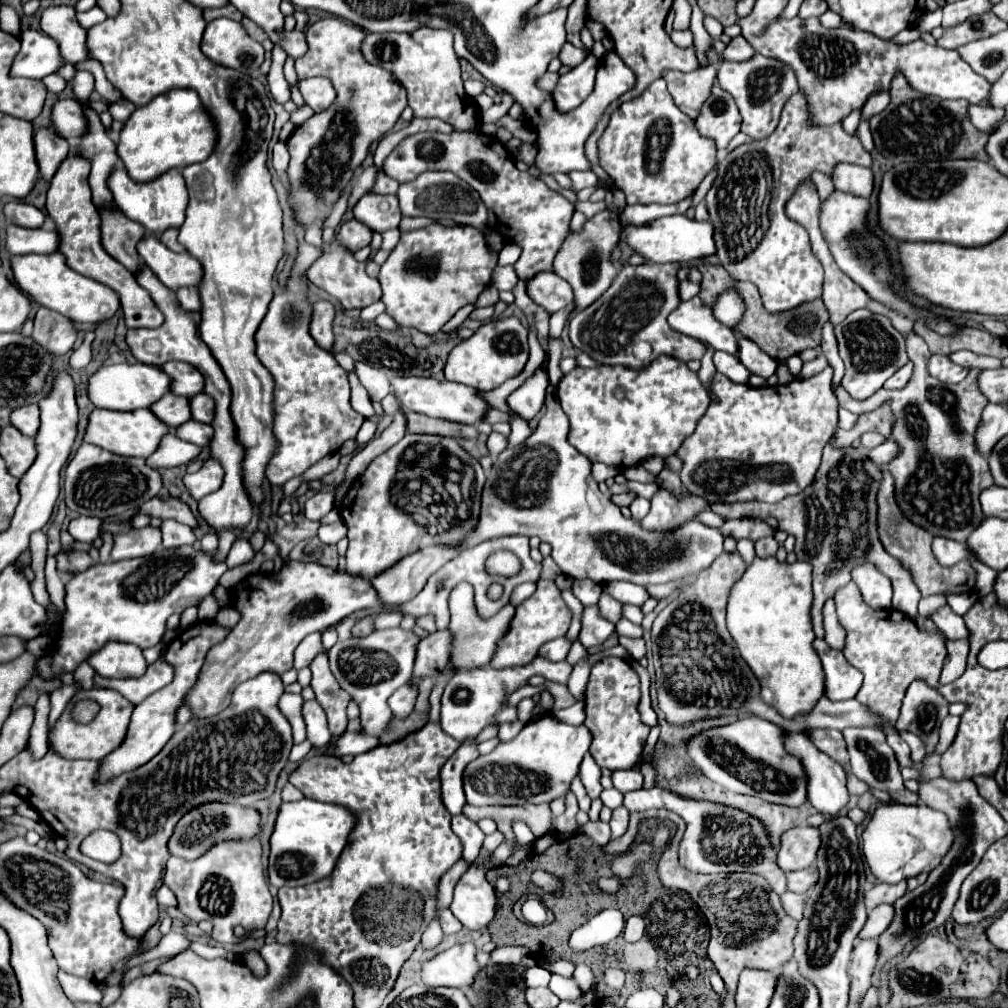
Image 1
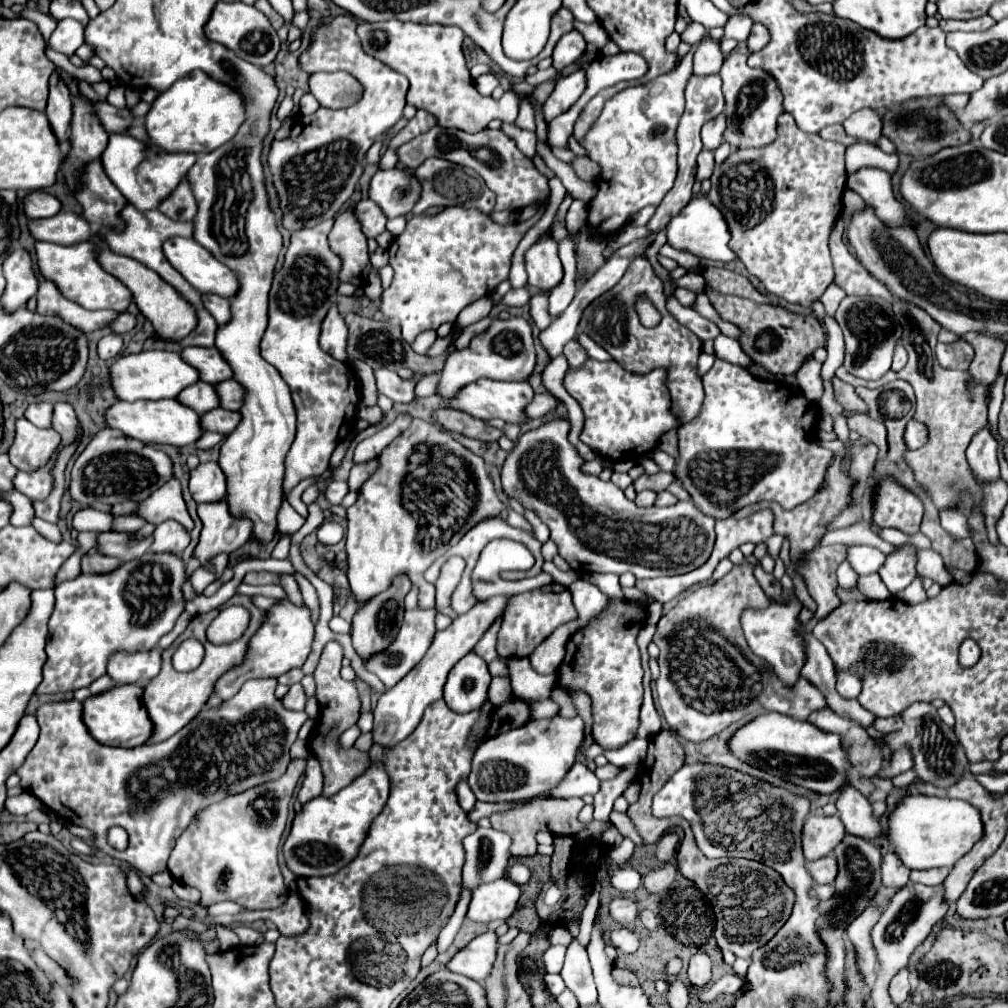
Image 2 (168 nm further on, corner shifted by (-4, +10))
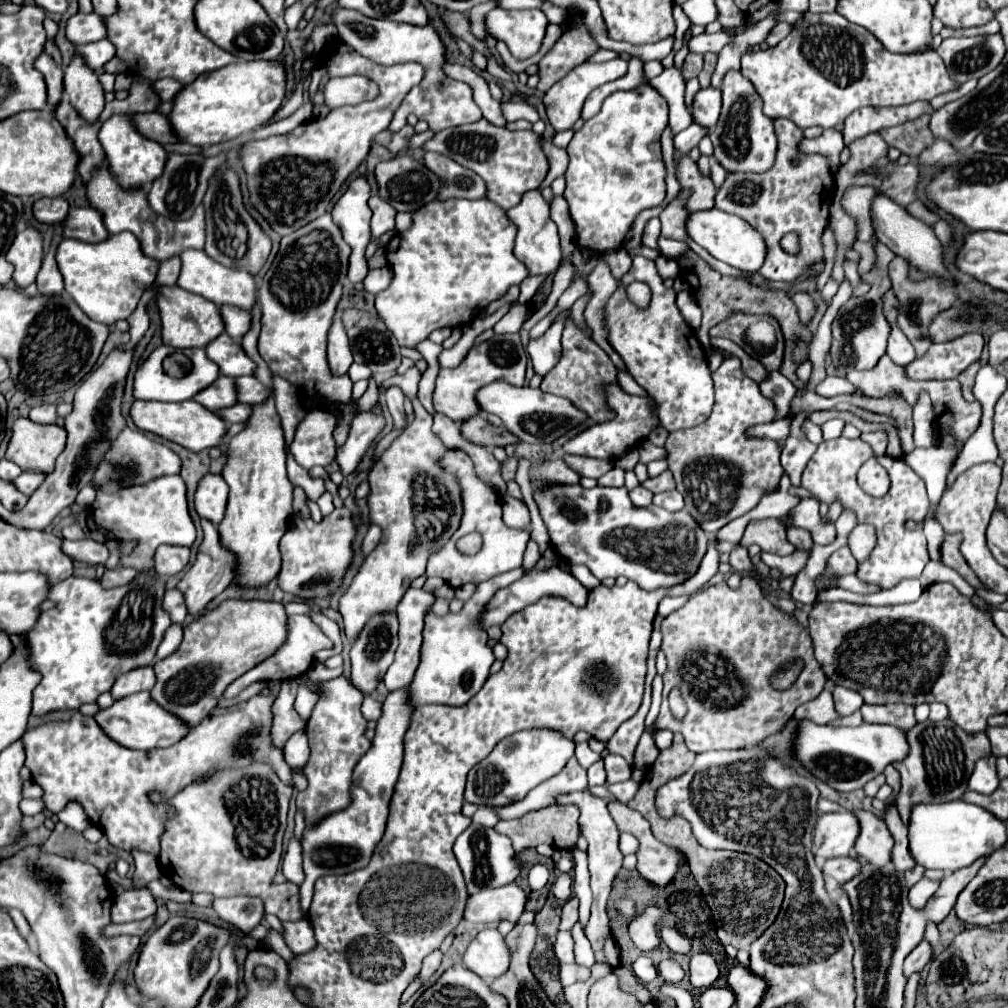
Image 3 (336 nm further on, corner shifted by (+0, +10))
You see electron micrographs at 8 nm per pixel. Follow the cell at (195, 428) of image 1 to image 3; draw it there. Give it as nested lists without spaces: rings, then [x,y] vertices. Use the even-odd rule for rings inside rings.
[[[235,403],[235,405],[227,407],[227,409],[221,409],[217,415],[223,417],[223,421],[227,421],[227,423],[245,423],[249,419],[249,415],[251,415],[251,405]]]

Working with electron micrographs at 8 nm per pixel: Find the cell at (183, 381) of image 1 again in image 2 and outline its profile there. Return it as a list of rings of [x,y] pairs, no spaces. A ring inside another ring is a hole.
[[[185,347],[181,355],[183,359],[187,359],[187,363],[191,363],[193,367],[199,367],[201,381],[221,383],[233,377],[231,365],[223,359],[217,347]]]

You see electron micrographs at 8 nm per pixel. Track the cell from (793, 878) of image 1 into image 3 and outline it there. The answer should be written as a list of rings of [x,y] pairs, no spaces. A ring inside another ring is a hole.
[[[835,857],[835,859],[827,859],[821,871],[825,877],[833,877],[837,883],[847,883],[859,873],[859,863],[857,859],[851,857]]]

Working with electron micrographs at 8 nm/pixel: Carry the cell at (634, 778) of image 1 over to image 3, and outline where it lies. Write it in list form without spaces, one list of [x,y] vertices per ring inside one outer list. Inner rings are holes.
[[[603,759],[595,761],[595,763],[587,769],[587,775],[589,775],[589,785],[603,785],[603,783],[605,783],[605,767],[603,767]]]

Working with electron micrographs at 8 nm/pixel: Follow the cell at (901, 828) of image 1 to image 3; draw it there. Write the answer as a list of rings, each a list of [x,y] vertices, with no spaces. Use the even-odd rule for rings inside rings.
[[[961,799],[951,803],[919,803],[911,811],[909,819],[909,851],[911,857],[925,869],[957,871],[971,865],[977,857],[989,855],[1003,847],[1007,841],[1005,823],[995,819],[979,805],[965,803]]]

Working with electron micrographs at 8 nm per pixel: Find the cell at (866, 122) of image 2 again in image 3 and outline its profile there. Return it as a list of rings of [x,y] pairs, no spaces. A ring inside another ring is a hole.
[[[835,127],[825,129],[823,135],[817,137],[817,139],[803,139],[801,145],[799,145],[799,149],[803,153],[825,153],[831,159],[833,173],[837,171],[839,153],[841,153],[843,147],[845,147],[845,143],[843,143],[843,131],[837,131]]]

